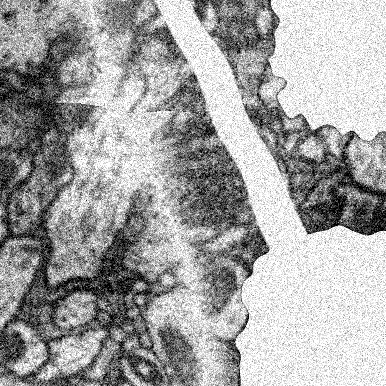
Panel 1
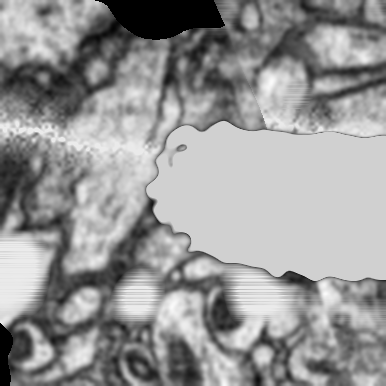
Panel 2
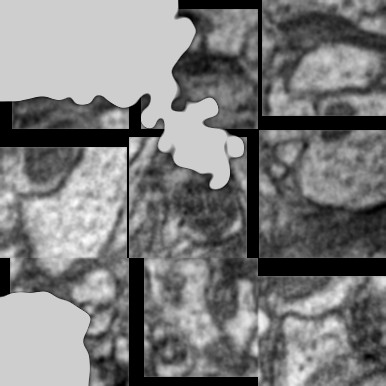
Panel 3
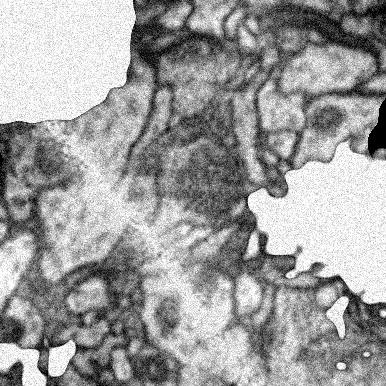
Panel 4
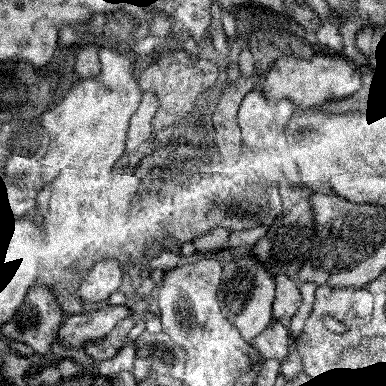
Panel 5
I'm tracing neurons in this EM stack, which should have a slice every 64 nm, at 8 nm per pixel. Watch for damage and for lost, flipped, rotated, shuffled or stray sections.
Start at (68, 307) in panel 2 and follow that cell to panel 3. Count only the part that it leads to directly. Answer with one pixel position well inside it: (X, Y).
(100, 288)

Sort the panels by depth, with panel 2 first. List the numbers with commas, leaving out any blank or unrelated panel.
2, 1, 5, 4, 3

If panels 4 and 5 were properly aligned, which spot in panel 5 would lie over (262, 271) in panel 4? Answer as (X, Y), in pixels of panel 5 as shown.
(296, 277)

